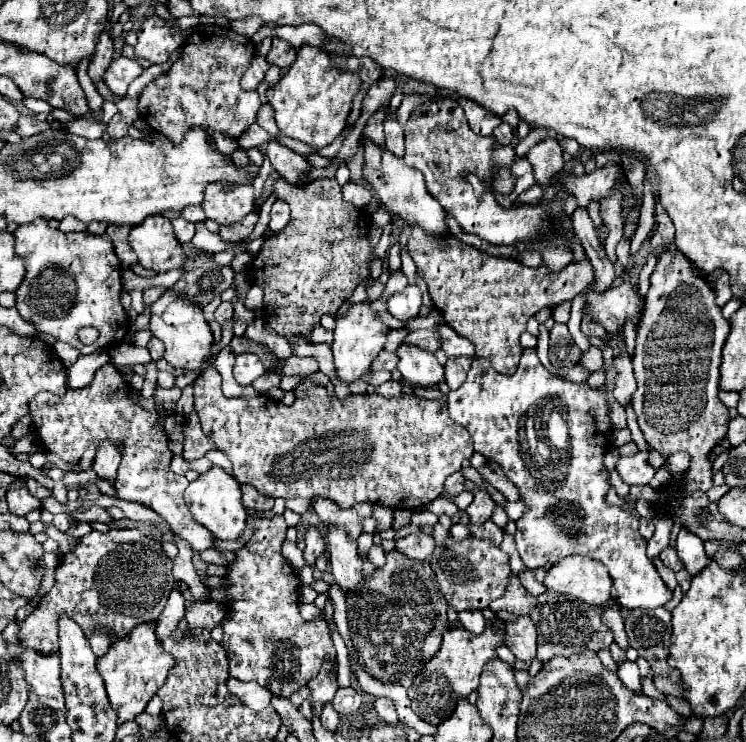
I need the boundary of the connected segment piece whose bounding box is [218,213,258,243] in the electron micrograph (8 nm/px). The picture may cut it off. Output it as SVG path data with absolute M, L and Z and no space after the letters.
M250 213L246 219L234 223L234 225L220 225L220 237L224 243L240 243L244 239L250 237L250 233L254 231L254 225L258 221L256 213Z

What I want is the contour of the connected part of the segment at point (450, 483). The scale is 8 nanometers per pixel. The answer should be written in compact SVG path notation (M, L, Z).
M462 473L450 475L450 479L446 479L446 493L458 495L458 493L462 493L462 491L472 491L472 489L466 489L464 481L466 481L466 477L464 477Z

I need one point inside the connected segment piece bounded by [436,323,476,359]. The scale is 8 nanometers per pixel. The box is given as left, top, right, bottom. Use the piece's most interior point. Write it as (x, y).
(453, 345)

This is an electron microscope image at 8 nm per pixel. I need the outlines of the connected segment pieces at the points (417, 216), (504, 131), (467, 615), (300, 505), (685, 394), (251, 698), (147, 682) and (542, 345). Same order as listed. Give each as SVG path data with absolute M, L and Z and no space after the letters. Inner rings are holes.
M362 137L360 145L364 149L364 167L362 167L362 179L370 185L370 189L376 193L378 203L384 205L388 213L398 215L400 219L408 221L410 225L418 225L426 231L436 231L436 233L446 233L446 211L442 205L432 197L432 193L426 189L424 177L420 171L406 167L402 157L396 157L388 149L376 145L374 141Z
M502 123L494 129L494 139L496 139L496 145L510 145L514 139L514 129L508 123Z
M462 611L458 615L458 619L464 625L464 629L468 629L470 633L476 633L476 635L480 635L486 627L486 619L480 611Z
M298 497L298 499L288 499L288 501L286 501L286 507L292 509L292 511L296 511L296 513L300 513L300 515L304 515L304 513L310 509L310 499L302 499L302 497Z
M666 251L654 273L652 285L646 293L640 323L638 323L638 337L636 349L632 357L634 375L636 375L636 391L632 393L632 407L638 417L640 431L650 449L662 453L662 457L670 457L676 451L686 451L690 455L690 467L682 473L680 479L672 479L660 497L652 503L658 515L672 515L676 507L680 507L682 499L692 495L694 491L708 491L712 487L712 451L718 447L728 431L728 409L718 399L718 379L720 379L720 363L722 363L722 347L726 343L726 335L730 331L730 323L722 317L720 307L714 303L714 291L706 287L706 281L696 275L694 265L684 259L682 253ZM678 483L680 489L672 489Z
M234 677L228 679L228 689L244 705L248 705L250 709L256 709L256 711L266 709L270 705L270 699L272 699L272 693L266 687L262 687L258 683L244 683L244 681L234 679Z
M146 623L142 627L134 627L126 639L110 645L110 651L98 659L98 671L106 683L106 691L110 695L110 705L118 711L120 725L124 721L132 721L140 715L146 703L156 695L156 691L166 683L170 669L176 665L176 659L162 649L156 637L156 623Z
M544 324L539 325L540 335L537 338L537 354L542 365L547 368L554 376L560 376L560 372L554 368L548 357L549 333Z

